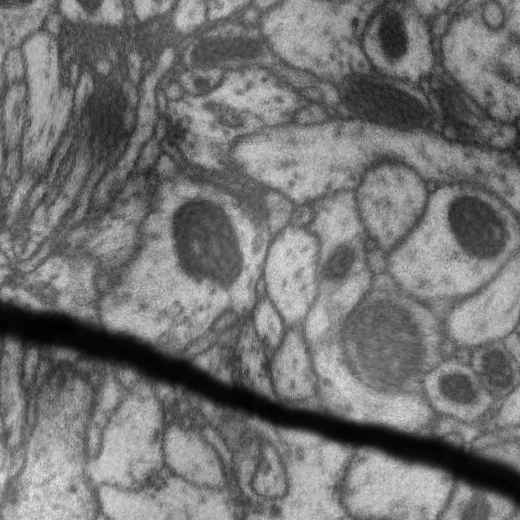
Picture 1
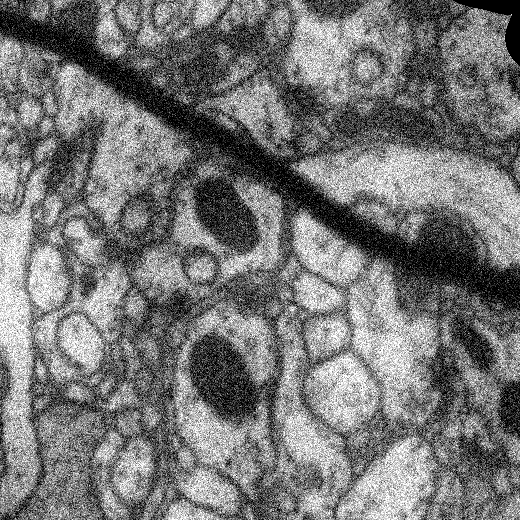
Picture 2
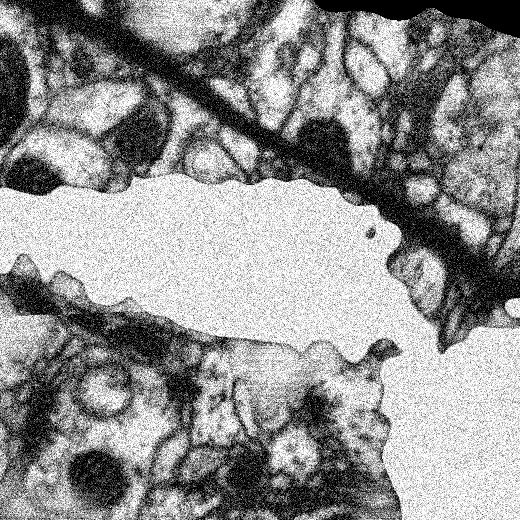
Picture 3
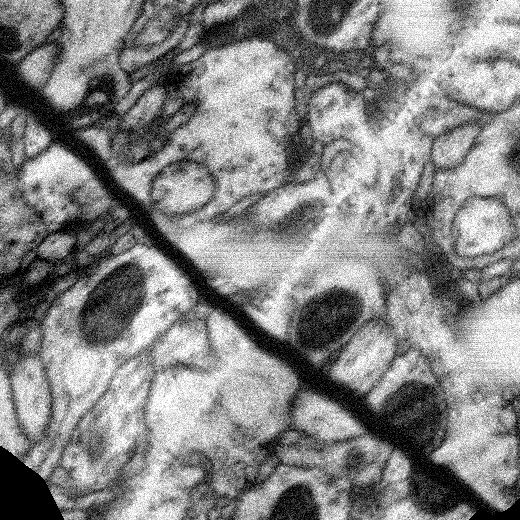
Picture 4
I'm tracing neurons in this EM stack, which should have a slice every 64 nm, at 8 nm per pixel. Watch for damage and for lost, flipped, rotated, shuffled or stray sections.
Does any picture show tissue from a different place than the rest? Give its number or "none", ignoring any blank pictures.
none

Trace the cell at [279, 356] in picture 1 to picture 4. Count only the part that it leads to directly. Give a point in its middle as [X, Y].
[187, 343]

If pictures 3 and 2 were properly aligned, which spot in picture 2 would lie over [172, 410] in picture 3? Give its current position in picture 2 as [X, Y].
[304, 85]

